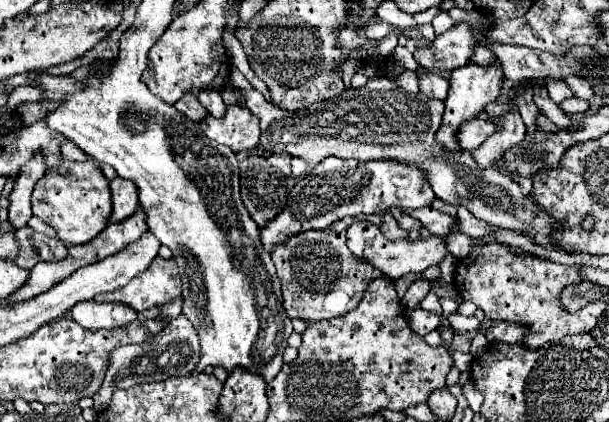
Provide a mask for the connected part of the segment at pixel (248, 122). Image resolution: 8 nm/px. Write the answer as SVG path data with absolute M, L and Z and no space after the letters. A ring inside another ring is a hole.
M228 106L222 118L214 118L208 114L208 118L202 118L198 122L198 128L210 140L216 140L218 144L226 144L234 152L252 150L260 138L258 118L248 108L240 108L240 106Z

